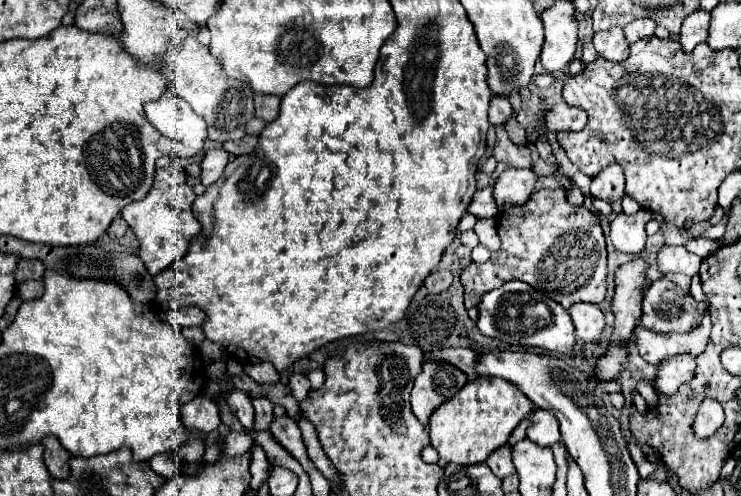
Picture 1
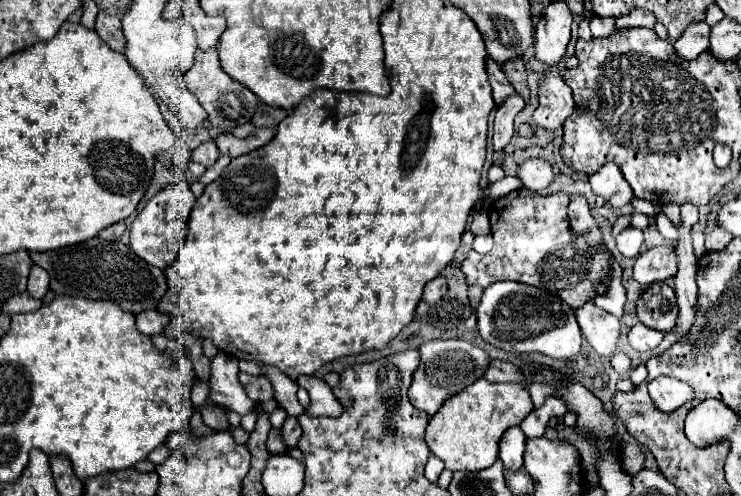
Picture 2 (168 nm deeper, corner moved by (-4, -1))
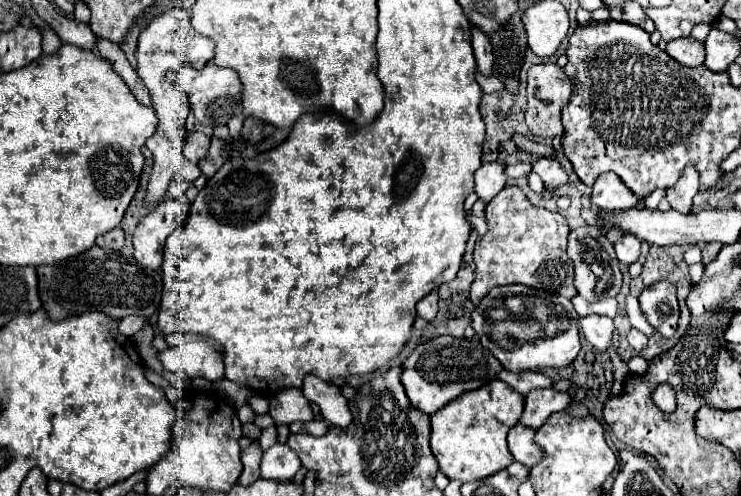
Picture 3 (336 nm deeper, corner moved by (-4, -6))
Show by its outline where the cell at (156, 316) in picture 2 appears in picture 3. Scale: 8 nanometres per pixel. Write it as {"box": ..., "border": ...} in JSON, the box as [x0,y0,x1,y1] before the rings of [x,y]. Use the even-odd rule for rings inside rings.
{"box":[119,317,145,337],"border":[[[123,317],[123,319],[119,321],[119,333],[131,337],[131,335],[137,333],[143,325],[145,325],[145,317]]]}

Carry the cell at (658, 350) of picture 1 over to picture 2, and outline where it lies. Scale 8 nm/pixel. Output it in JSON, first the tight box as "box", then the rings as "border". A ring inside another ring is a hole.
{"box":[629,324,663,352],"border":[[[637,324],[631,328],[629,332],[629,344],[639,350],[639,352],[647,352],[647,350],[653,350],[661,344],[663,340],[663,332],[657,332],[657,330],[651,330],[647,328],[645,324]]]}

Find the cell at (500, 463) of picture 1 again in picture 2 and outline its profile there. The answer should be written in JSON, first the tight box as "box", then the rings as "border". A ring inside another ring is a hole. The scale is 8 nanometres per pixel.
{"box":[499,426,525,470],"border":[[[519,426],[509,428],[499,442],[499,460],[505,470],[519,470],[523,466],[523,450],[525,450],[525,434]]]}

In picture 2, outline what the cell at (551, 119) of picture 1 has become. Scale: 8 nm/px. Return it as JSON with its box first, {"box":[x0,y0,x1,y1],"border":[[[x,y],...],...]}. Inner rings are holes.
{"box":[533,74,575,130],"border":[[[549,74],[539,82],[539,106],[533,114],[537,126],[547,130],[557,130],[575,112],[575,100],[571,88],[561,76]]]}

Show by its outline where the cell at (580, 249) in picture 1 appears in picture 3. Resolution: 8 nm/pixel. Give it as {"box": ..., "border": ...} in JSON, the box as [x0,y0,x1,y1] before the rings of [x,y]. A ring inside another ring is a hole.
{"box":[471,187,577,301],"border":[[[519,187],[501,189],[485,209],[487,233],[475,245],[475,281],[471,285],[471,301],[479,301],[499,285],[521,283],[571,299],[577,291],[573,285],[573,265],[567,255],[569,225],[561,213],[535,207],[527,201]]]}

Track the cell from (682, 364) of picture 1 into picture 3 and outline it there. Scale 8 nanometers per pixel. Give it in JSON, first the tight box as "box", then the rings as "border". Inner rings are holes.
{"box":[667,165,699,213],"border":[[[689,165],[687,169],[683,169],[683,177],[679,177],[679,181],[671,189],[667,189],[667,201],[675,211],[689,213],[697,191],[699,191],[699,171],[695,169],[695,165]]]}

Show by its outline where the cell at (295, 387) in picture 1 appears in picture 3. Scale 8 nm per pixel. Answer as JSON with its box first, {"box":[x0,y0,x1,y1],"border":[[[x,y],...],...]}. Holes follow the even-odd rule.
{"box":[303,375,353,427],"border":[[[307,375],[303,381],[303,395],[321,407],[321,415],[329,425],[347,427],[353,421],[349,401],[343,397],[341,387],[315,375]]]}

